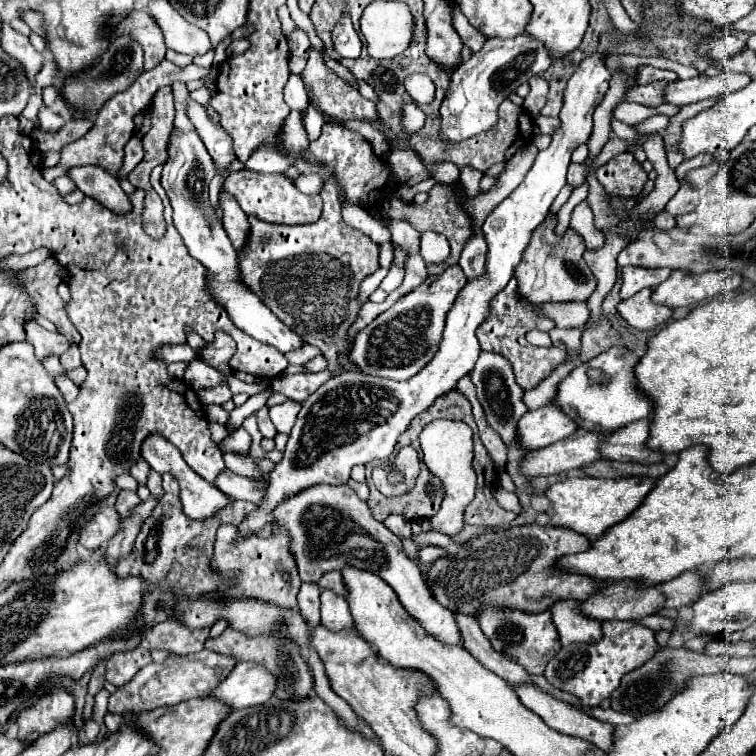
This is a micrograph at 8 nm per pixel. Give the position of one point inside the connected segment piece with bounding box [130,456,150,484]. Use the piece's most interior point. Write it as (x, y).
(139, 470)

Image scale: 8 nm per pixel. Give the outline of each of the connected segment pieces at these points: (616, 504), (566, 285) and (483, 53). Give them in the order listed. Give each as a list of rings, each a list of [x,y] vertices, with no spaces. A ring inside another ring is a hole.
[[[628,476],[628,478],[616,478],[616,480],[602,480],[602,478],[568,478],[564,482],[556,482],[548,488],[546,496],[552,502],[552,508],[548,508],[550,524],[552,526],[564,526],[570,530],[576,530],[590,540],[598,540],[602,534],[606,534],[608,528],[620,524],[626,520],[648,496],[648,492],[654,486],[654,478],[648,476]]]
[[[544,220],[538,230],[534,232],[522,262],[516,268],[518,276],[518,290],[534,304],[548,304],[548,302],[586,302],[592,292],[596,290],[596,278],[582,260],[584,242],[572,228],[564,232],[562,240],[558,242],[552,234],[556,220]],[[532,266],[534,266],[534,280],[532,280]]]
[[[518,34],[512,38],[490,38],[480,52],[456,68],[448,88],[448,96],[440,106],[442,134],[450,142],[466,140],[474,134],[486,132],[498,124],[498,106],[510,96],[522,82],[542,74],[552,64],[550,52],[540,40],[530,38],[530,34]]]

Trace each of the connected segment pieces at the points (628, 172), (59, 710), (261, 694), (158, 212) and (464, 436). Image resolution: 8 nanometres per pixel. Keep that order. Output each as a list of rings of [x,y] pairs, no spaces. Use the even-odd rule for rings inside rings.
[[[630,152],[614,156],[610,162],[600,166],[594,174],[598,182],[604,186],[606,194],[620,196],[620,198],[636,196],[648,182],[648,174]]]
[[[62,686],[52,688],[34,706],[18,714],[18,720],[16,720],[20,726],[18,738],[36,740],[38,736],[58,726],[60,722],[70,722],[72,714],[74,714],[72,694]]]
[[[238,662],[232,674],[212,692],[232,710],[262,706],[274,696],[276,676],[258,662]]]
[[[148,188],[146,190],[144,204],[144,230],[152,234],[154,238],[160,238],[164,234],[164,220],[162,220],[162,200],[158,194]]]
[[[434,420],[422,430],[420,446],[428,470],[440,480],[444,492],[444,500],[438,514],[432,518],[432,526],[442,534],[458,534],[464,528],[464,509],[475,497],[476,474],[472,467],[472,430],[464,422]]]

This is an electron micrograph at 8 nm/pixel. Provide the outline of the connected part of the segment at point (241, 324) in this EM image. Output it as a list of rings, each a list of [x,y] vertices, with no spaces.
[[[196,132],[172,134],[170,144],[168,144],[168,160],[162,172],[162,186],[166,188],[166,194],[174,210],[174,216],[172,216],[174,226],[180,232],[190,256],[194,256],[206,268],[208,294],[218,306],[226,310],[234,326],[246,332],[248,336],[278,348],[282,354],[288,350],[296,350],[304,342],[292,330],[288,330],[288,326],[284,326],[272,314],[272,310],[242,282],[236,252],[220,220],[216,218],[214,208],[208,204],[208,184],[214,178],[214,174],[216,174],[216,166],[208,150],[204,150],[204,144],[200,142],[200,136]]]

